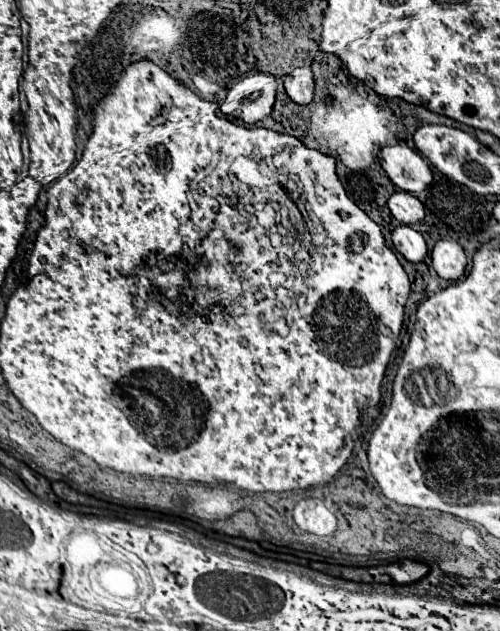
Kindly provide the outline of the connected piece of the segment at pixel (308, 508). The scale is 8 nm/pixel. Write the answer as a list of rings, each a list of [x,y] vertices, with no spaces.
[[[302,499],[294,507],[296,525],[314,535],[332,535],[336,531],[336,515],[320,499]]]

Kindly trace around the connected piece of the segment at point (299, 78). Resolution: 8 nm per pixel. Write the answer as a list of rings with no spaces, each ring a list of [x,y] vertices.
[[[300,67],[288,73],[284,77],[284,89],[294,103],[298,105],[310,103],[314,99],[314,77],[310,67]]]

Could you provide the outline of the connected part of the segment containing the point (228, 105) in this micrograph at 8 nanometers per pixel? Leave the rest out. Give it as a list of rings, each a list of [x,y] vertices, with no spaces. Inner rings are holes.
[[[252,73],[232,85],[220,111],[244,123],[258,123],[272,113],[276,99],[276,79],[268,73]]]

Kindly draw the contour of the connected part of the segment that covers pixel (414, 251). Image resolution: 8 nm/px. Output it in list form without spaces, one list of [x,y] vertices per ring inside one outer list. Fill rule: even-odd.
[[[398,225],[392,233],[392,243],[394,243],[396,251],[412,263],[420,263],[428,253],[426,241],[410,225]]]

